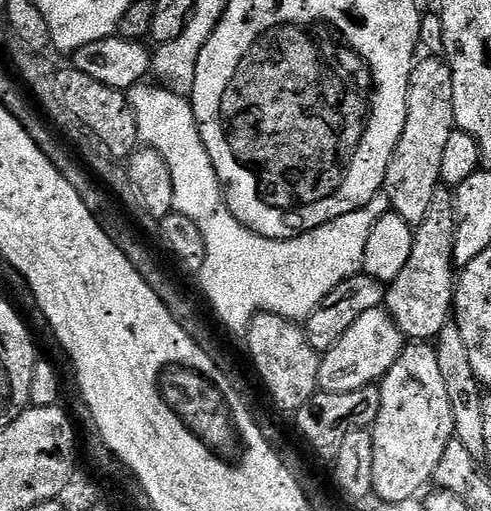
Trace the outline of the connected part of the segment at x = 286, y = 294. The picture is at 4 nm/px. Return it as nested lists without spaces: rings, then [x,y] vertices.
[[[161,85],[155,88],[155,91],[131,90],[128,95],[130,107],[136,117],[139,140],[145,146],[156,149],[160,157],[164,157],[172,173],[174,211],[196,221],[196,229],[200,229],[204,237],[206,260],[200,278],[202,291],[206,294],[211,309],[218,314],[219,321],[228,330],[239,333],[245,332],[255,315],[263,311],[280,315],[285,319],[305,321],[316,309],[316,305],[324,301],[324,297],[328,297],[328,293],[332,293],[336,285],[340,285],[340,281],[362,271],[364,245],[368,245],[368,233],[372,233],[372,225],[376,225],[376,221],[390,211],[388,197],[380,193],[372,197],[368,205],[352,213],[344,213],[344,217],[336,217],[336,221],[306,231],[297,239],[269,239],[257,235],[255,231],[245,227],[228,209],[222,194],[222,182],[218,180],[218,174],[212,165],[212,157],[208,157],[208,149],[204,149],[204,141],[200,137],[198,122],[194,120],[194,109],[189,98],[172,93]]]

